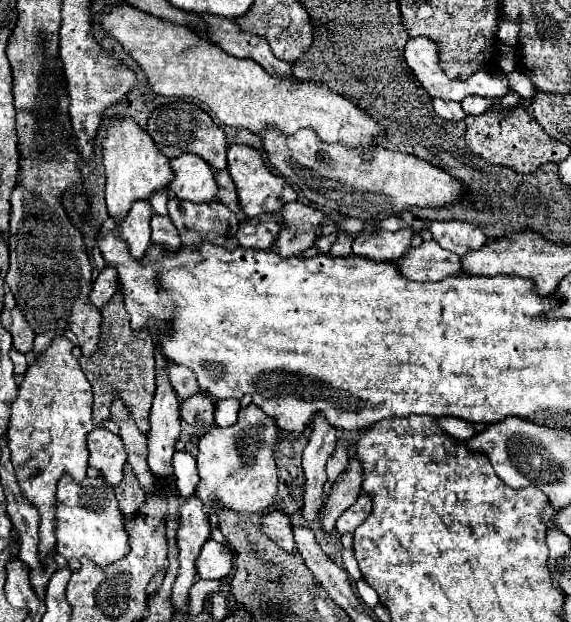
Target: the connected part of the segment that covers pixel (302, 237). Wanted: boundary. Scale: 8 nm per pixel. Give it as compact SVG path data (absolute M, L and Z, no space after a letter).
M292 201L280 209L280 215L286 219L286 227L274 247L278 247L276 251L282 257L300 257L314 245L318 229L324 223L324 213L300 201Z

